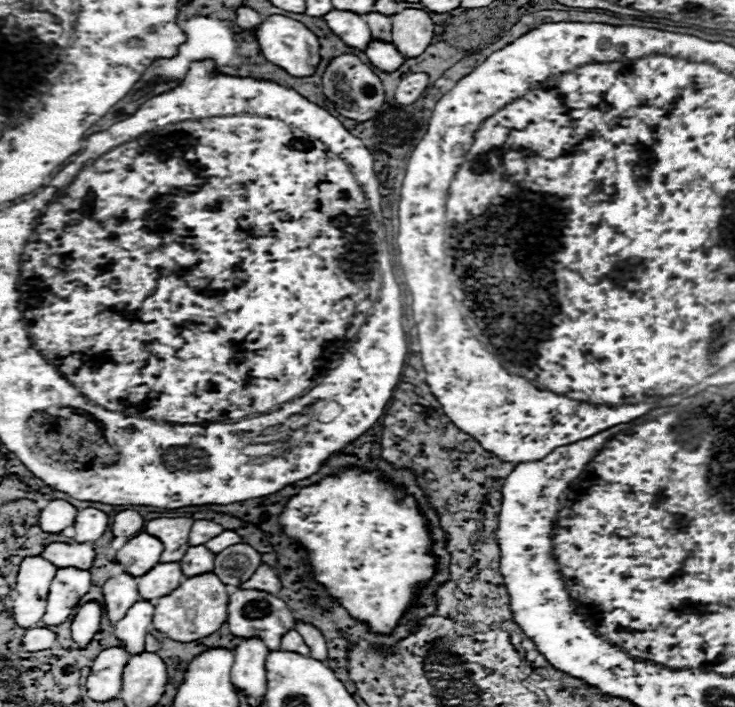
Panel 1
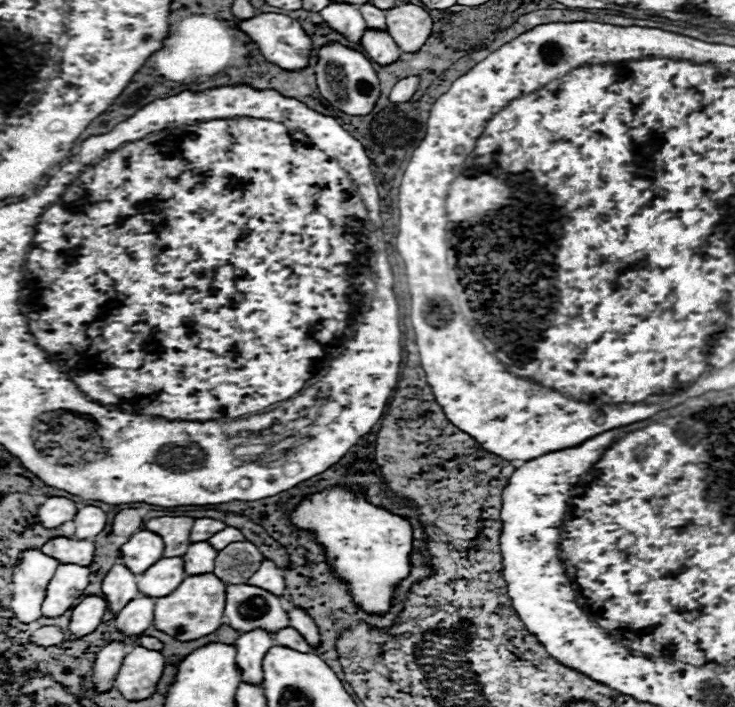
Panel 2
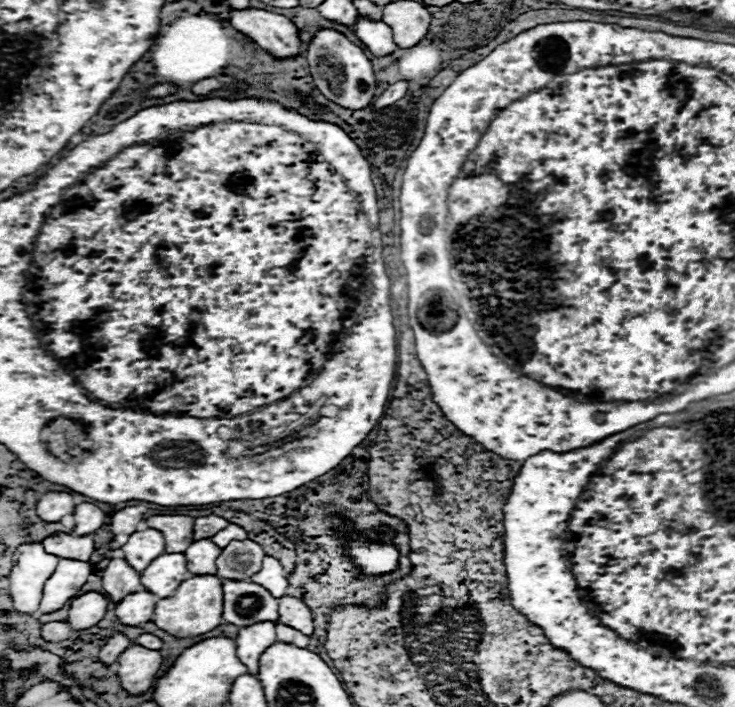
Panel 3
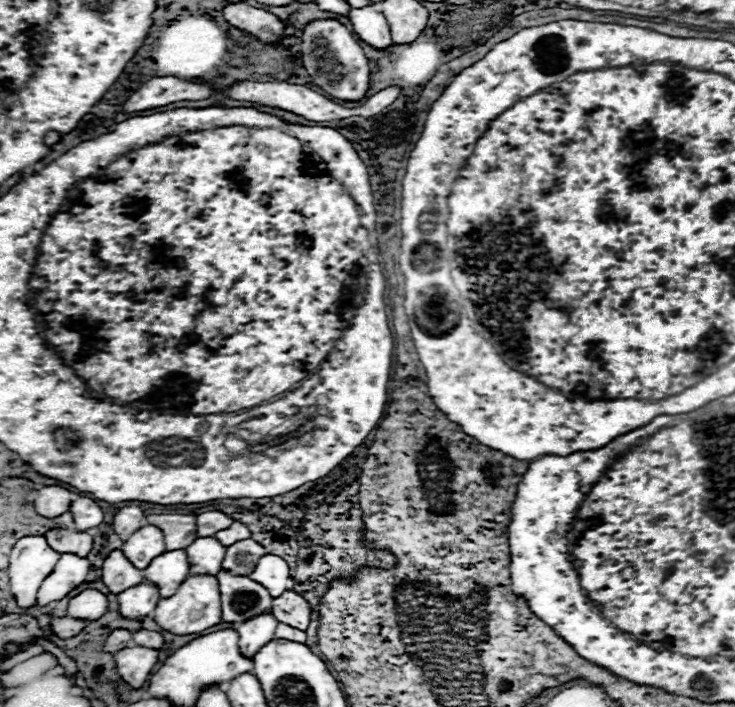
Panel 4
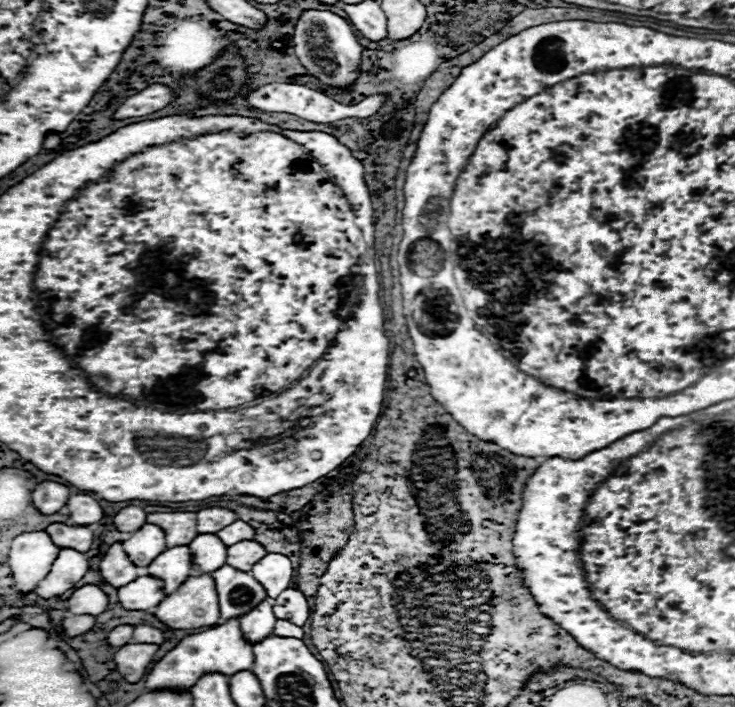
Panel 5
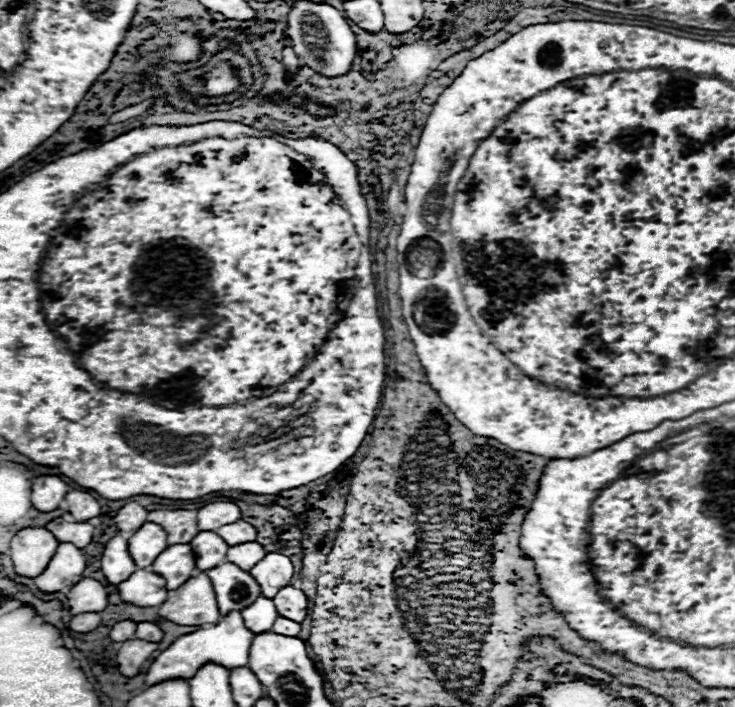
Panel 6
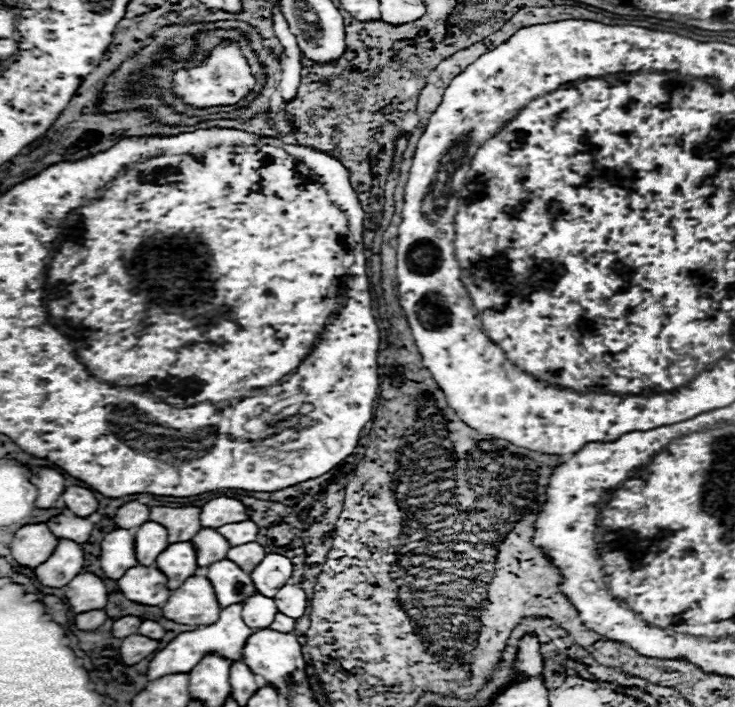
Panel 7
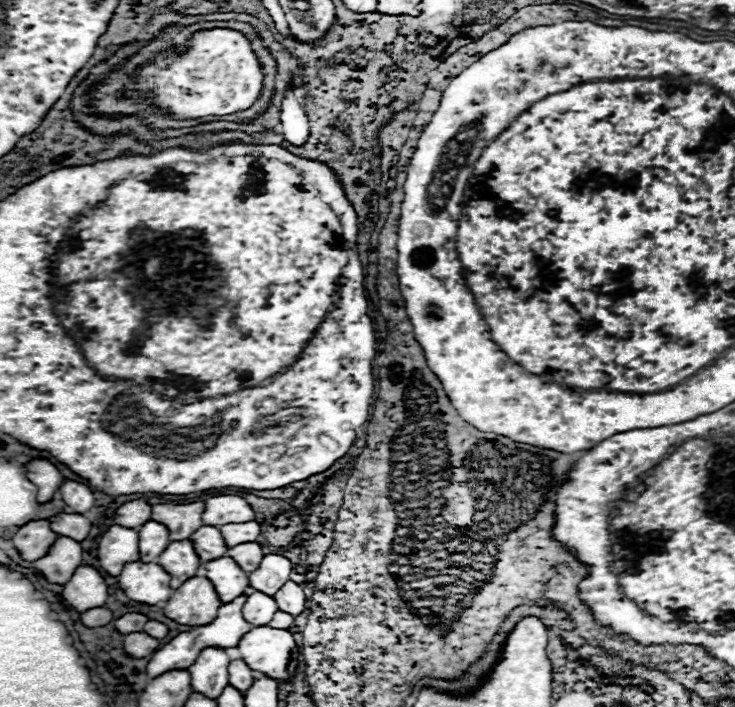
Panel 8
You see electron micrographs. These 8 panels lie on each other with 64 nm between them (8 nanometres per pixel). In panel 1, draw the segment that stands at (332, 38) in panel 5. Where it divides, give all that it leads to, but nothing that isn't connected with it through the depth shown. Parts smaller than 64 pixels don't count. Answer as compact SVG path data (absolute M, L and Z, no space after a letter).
M350 54L338 56L326 66L322 76L322 86L324 86L324 96L336 104L336 112L358 122L366 122L374 118L386 98L380 78L358 56L350 56Z

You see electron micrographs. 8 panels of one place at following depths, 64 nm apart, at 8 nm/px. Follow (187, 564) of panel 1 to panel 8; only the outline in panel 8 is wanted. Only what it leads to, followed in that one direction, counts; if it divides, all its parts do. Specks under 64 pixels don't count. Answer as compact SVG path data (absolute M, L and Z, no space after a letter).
M200 526L190 536L190 540L194 542L194 548L198 550L198 558L202 560L202 564L216 560L216 558L222 558L228 550L228 546L216 526Z

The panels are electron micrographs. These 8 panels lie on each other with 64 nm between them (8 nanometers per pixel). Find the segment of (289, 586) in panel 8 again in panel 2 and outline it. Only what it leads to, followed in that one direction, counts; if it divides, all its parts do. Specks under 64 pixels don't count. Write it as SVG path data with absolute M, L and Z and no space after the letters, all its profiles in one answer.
M298 608L288 610L288 614L290 614L290 626L294 626L302 634L302 638L306 638L306 642L312 648L312 652L316 652L316 648L320 646L320 632L318 632L314 620L310 616L306 616Z

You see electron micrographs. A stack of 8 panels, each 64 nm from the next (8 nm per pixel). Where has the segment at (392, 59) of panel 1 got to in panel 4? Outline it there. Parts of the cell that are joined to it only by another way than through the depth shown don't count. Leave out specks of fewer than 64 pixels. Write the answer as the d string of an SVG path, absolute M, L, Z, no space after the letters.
M374 4L362 10L352 8L350 10L350 22L354 26L354 32L358 34L360 40L364 40L366 44L370 44L372 48L384 50L388 46L392 46L392 36L390 36L390 28L386 18L374 10Z

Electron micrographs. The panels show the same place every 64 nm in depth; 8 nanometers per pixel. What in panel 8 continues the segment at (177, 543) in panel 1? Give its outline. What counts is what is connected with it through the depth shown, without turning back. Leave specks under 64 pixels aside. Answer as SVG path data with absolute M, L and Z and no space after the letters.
M204 502L194 504L156 504L152 506L152 520L164 524L170 532L170 542L188 538L202 526Z

